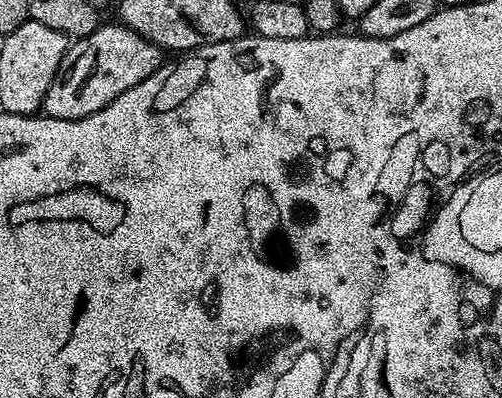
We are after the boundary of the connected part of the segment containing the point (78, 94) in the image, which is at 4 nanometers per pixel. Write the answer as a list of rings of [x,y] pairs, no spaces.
[[[119,21],[107,23],[69,46],[68,52],[62,57],[62,65],[58,65],[58,73],[54,73],[54,81],[50,81],[50,89],[46,89],[43,114],[51,119],[81,119],[90,113],[98,113],[98,109],[110,105],[114,97],[126,93],[126,89],[134,89],[138,81],[146,81],[146,77],[150,77],[150,73],[154,73],[165,62],[165,52],[158,45],[134,33],[134,29],[125,27]]]

